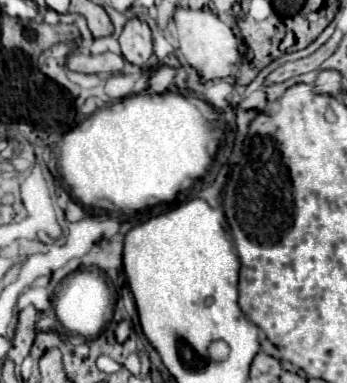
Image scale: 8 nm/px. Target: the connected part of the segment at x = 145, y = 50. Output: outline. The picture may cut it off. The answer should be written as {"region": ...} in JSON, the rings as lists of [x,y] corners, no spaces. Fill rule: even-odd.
{"region":[[[130,18],[120,34],[122,56],[132,64],[144,64],[152,56],[152,34],[146,22]]]}

